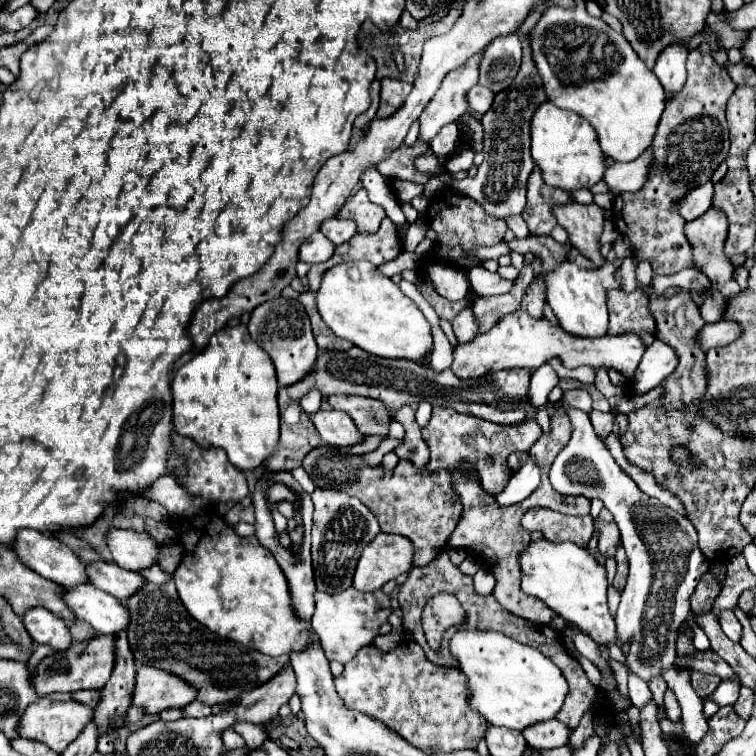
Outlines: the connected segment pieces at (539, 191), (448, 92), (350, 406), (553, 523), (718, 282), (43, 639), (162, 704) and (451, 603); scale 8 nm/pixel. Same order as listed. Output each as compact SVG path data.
M534 168L532 176L528 178L528 204L526 204L526 210L522 212L522 218L526 220L530 234L534 234L534 236L550 236L552 228L556 226L556 218L550 212L552 204L542 194L564 194L564 200L560 200L560 202L572 200L568 196L568 192L564 192L564 190L548 188L548 184L544 184L540 168Z
M480 54L472 56L460 68L448 72L448 76L442 80L440 90L420 116L420 142L430 144L430 140L440 132L442 126L456 122L464 112L468 112L466 94L468 88L478 84L478 64Z
M330 396L328 404L348 412L364 436L386 436L392 416L382 402L364 396Z
M544 508L544 538L552 542L566 542L576 540L578 546L588 546L594 532L594 518L592 516L566 516L554 510Z
M710 208L706 214L702 214L700 218L686 222L684 226L684 234L688 238L688 242L692 244L692 256L694 256L694 266L700 268L710 280L712 280L712 288L722 292L726 298L732 298L740 292L740 286L734 282L732 272L734 266L728 264L726 256L724 256L724 240L726 240L726 232L728 232L728 220L724 216L724 212Z
M30 608L22 622L30 634L30 638L38 644L50 644L54 650L66 650L72 642L68 626L58 616L52 616L46 608Z
M140 666L136 670L132 706L144 708L146 716L154 716L168 708L182 708L184 704L190 704L194 698L196 690L170 672L150 666Z
M446 592L436 594L426 604L424 614L422 614L422 626L424 626L424 634L426 634L428 644L436 650L440 646L444 630L464 622L464 616L466 616L466 612L462 610L456 596L446 594Z

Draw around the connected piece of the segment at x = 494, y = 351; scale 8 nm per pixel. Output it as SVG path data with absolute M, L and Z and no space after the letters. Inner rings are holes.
M516 310L508 316L504 316L490 332L478 334L468 344L458 344L452 350L454 362L450 370L460 380L480 378L488 372L506 370L506 368L538 368L546 364L548 358L558 356L566 368L578 368L582 364L588 364L592 368L608 366L618 372L622 372L626 378L632 376L636 366L642 360L642 354L646 352L644 344L640 344L640 336L636 334L620 334L620 336L604 336L604 338L578 338L564 332L560 326L550 324L546 318L536 320L530 318L524 310Z

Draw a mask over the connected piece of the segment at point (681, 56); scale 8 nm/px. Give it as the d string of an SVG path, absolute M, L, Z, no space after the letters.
M672 44L672 48L664 48L664 54L658 56L654 64L654 74L664 86L666 94L680 92L686 84L686 44Z

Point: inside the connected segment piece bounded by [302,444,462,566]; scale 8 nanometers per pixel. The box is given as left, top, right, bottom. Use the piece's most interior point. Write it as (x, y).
(422, 506)

